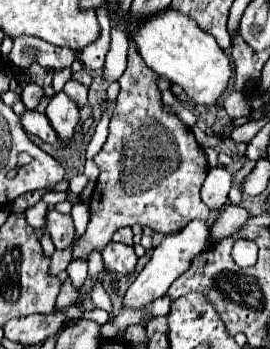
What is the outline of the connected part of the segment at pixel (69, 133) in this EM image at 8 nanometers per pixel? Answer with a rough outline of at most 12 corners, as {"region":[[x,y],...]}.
{"region":[[57,92],[45,114],[67,146],[81,120],[77,102]]}

